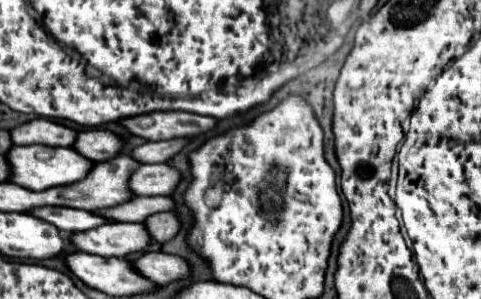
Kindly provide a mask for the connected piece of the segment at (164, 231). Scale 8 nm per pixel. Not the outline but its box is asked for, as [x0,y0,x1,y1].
[144,211,180,243]

